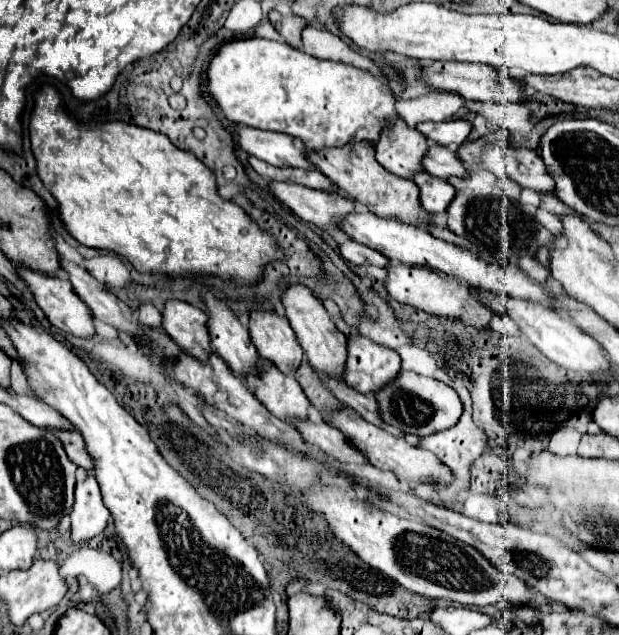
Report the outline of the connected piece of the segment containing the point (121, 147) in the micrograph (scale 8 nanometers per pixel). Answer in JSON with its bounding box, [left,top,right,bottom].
[29,85,285,287]

